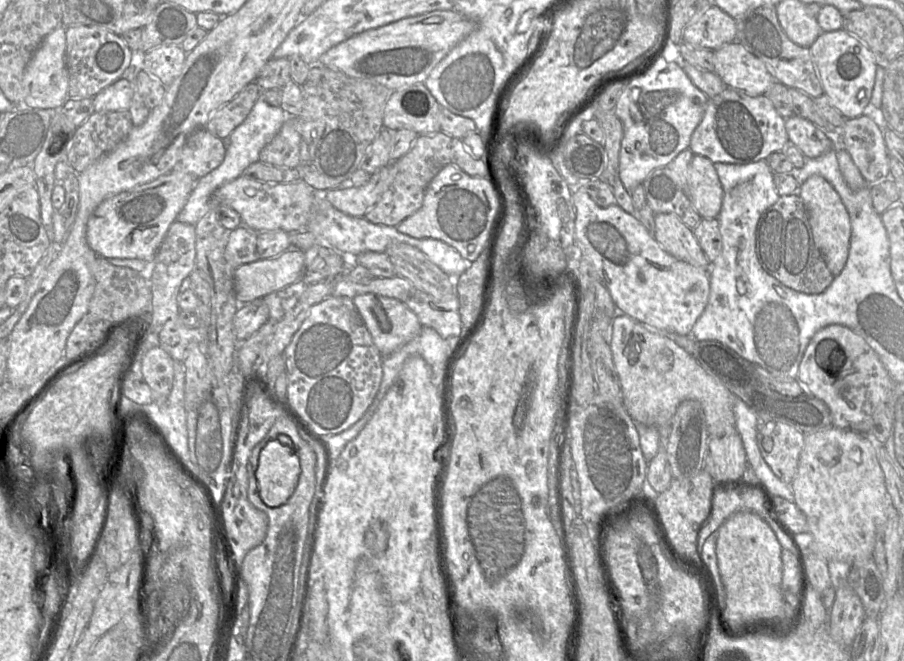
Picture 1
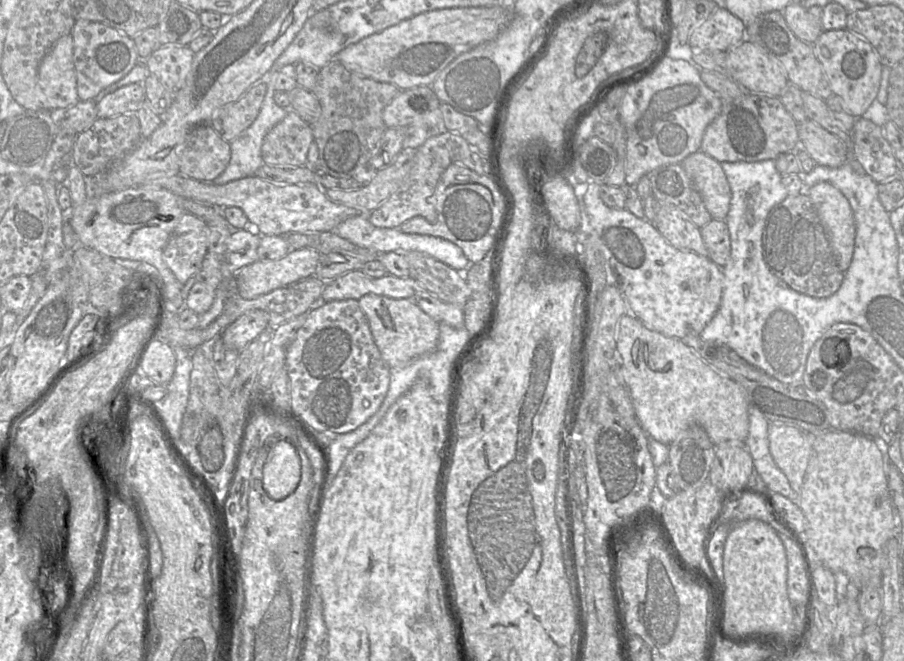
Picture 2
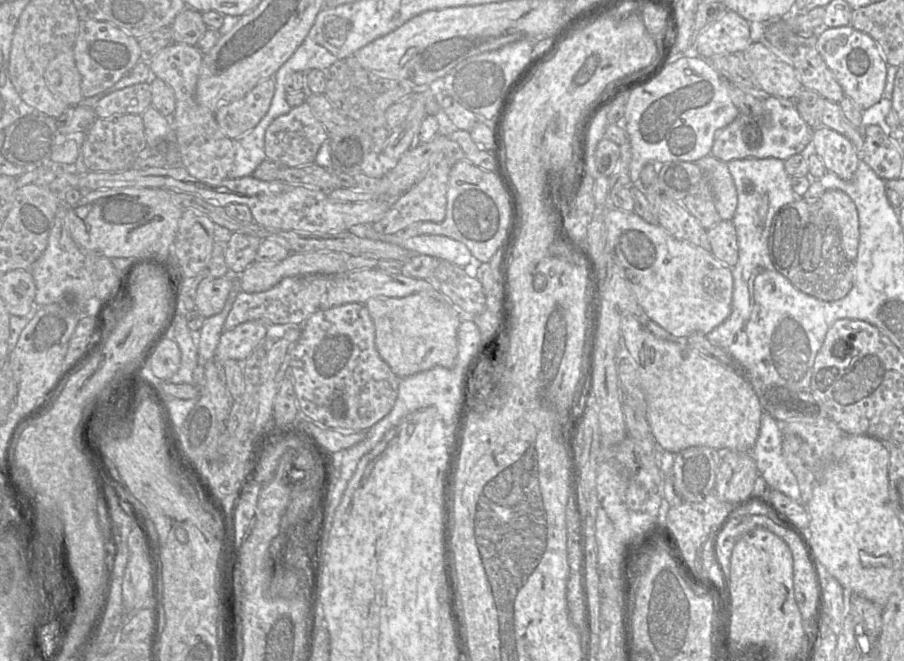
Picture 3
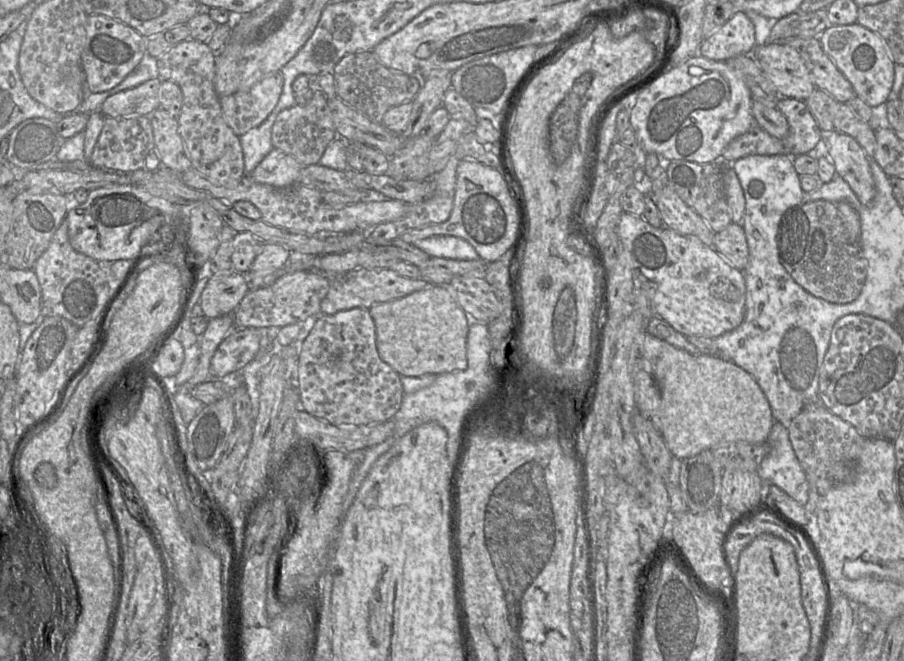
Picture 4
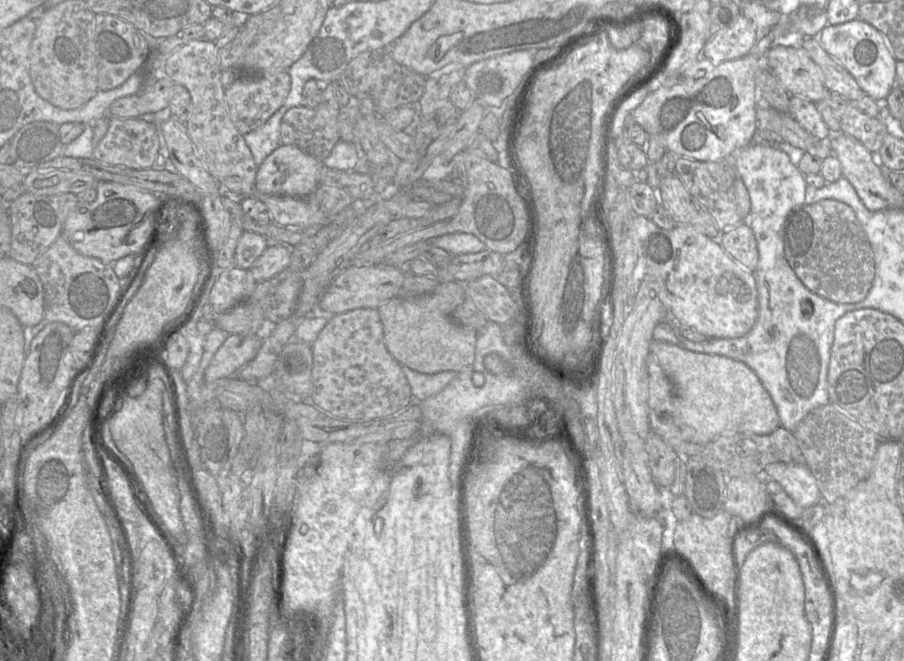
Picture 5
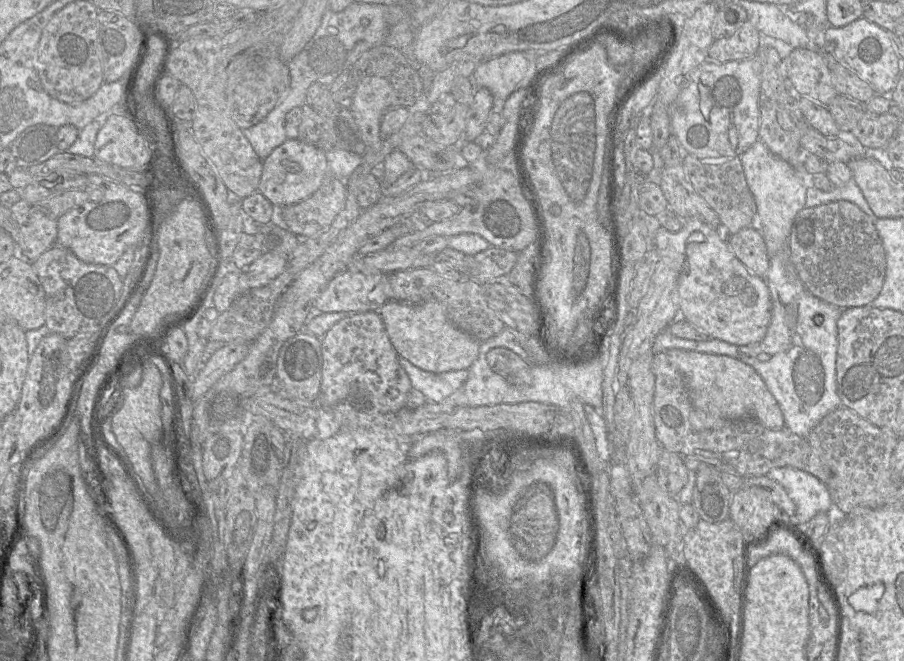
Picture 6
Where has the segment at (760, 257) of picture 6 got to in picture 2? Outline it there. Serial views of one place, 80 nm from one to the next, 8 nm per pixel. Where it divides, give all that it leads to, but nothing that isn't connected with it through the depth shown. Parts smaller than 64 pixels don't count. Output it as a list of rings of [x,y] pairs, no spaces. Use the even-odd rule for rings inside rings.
[[[712,219],[700,228],[708,250],[708,257],[719,267],[724,267],[731,255],[730,233],[725,220]]]

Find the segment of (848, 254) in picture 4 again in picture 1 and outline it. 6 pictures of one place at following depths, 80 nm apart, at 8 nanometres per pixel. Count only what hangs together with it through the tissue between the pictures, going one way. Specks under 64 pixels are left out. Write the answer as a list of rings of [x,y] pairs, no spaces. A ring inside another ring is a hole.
[[[798,193],[780,196],[761,214],[757,224],[756,249],[762,268],[798,292],[820,294],[835,278],[815,244],[809,213]]]

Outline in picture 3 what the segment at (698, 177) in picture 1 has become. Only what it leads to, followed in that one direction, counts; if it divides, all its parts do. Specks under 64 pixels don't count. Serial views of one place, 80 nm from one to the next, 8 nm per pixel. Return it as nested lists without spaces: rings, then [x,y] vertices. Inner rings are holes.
[[[712,155],[702,157],[695,163],[708,177],[721,219],[731,221],[737,208],[738,195],[727,163]]]

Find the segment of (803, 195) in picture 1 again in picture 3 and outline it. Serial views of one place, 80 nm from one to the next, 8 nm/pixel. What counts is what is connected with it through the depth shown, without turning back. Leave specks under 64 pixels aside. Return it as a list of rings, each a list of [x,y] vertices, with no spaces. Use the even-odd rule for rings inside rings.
[[[827,190],[820,196],[826,210],[836,219],[841,246],[848,260],[854,262],[859,246],[859,220],[852,199],[841,190]]]

